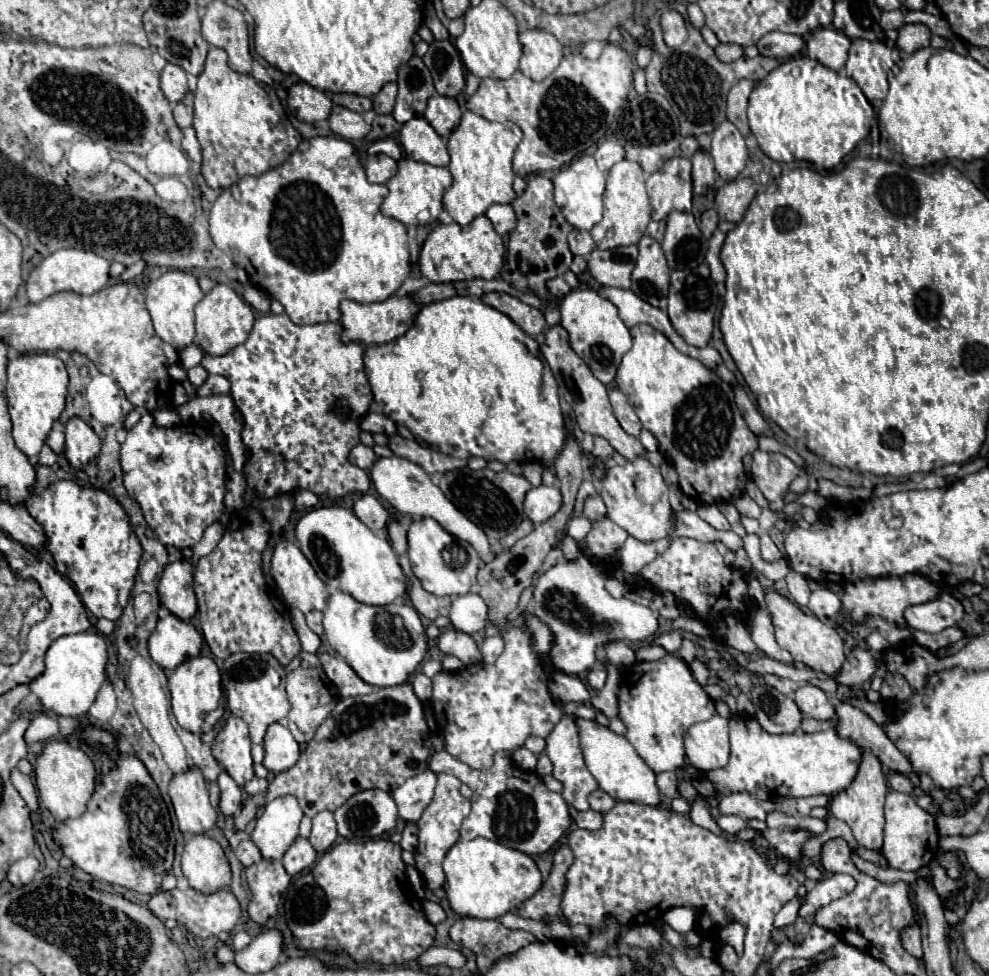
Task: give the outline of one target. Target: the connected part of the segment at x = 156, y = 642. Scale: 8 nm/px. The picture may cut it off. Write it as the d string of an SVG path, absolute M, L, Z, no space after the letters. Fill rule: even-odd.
M173 614L161 618L149 638L149 654L163 670L173 670L181 662L199 656L203 636L191 622Z

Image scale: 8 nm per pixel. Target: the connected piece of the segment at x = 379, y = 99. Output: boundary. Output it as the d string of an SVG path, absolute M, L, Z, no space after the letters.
M395 82L385 84L381 88L381 92L371 98L373 110L377 114L391 114L393 112L393 106L395 106L395 96L397 96L397 84Z

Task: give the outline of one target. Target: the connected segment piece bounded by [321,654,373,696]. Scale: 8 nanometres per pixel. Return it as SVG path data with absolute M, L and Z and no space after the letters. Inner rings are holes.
M321 654L321 664L329 680L339 688L341 696L359 696L359 694L369 694L373 690L373 686L363 682L341 656Z

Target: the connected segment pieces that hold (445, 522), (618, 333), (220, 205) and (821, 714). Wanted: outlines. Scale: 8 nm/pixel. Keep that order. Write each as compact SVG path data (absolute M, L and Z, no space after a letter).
M391 456L391 458L377 458L377 462L371 468L371 482L375 486L375 490L379 492L381 498L389 500L399 512L409 514L409 516L429 516L433 520L437 520L447 532L451 532L453 536L469 542L479 556L489 562L493 560L493 552L489 548L487 536L481 528L477 528L469 518L465 518L445 496L443 492L431 482L429 474L415 462L407 460L407 458L399 458L399 456Z
M577 290L569 292L561 300L559 312L561 326L569 332L569 344L575 354L591 368L597 380L601 380L603 384L611 384L621 364L621 356L631 348L629 328L621 322L617 306L613 306L613 302L609 302L595 290Z
M335 136L309 138L309 140L303 140L299 144L299 148L281 166L275 166L273 170L267 170L265 174L259 174L259 176L245 176L239 182L235 182L233 186L229 186L229 190L223 190L219 194L219 198L215 200L215 204L211 208L211 218L209 218L211 238L219 250L223 250L229 258L233 258L233 262L237 266L247 270L247 274L255 286L263 288L271 298L275 298L283 304L285 312L289 314L289 318L295 324L337 322L341 316L339 314L341 300L353 300L353 302L363 302L363 304L365 302L383 302L389 296L393 296L411 274L411 256L409 256L405 226L399 220L381 214L381 202L387 192L389 190L385 184L371 184L365 178L365 170L361 166L358 151L347 140L335 138Z
M805 684L801 686L797 692L795 692L795 702L799 706L799 710L811 718L817 718L817 720L829 720L829 718L835 718L835 708L833 704L829 702L827 694L813 686L813 684Z

